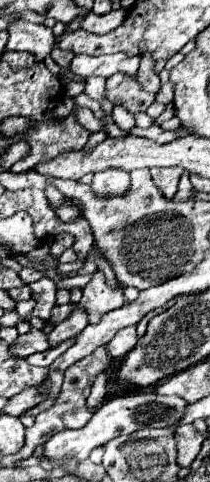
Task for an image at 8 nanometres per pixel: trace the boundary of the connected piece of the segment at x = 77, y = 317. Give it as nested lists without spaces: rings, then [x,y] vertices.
[[[74,305],[74,313],[66,321],[62,321],[60,325],[56,325],[52,329],[52,333],[48,335],[50,347],[58,347],[62,341],[76,337],[86,325],[88,325],[86,313],[82,313],[82,309],[78,309],[78,305]]]

